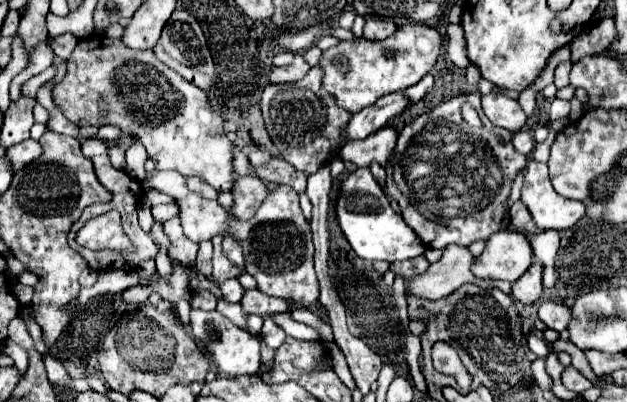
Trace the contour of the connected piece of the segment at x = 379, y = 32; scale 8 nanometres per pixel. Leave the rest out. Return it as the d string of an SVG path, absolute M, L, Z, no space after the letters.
M370 16L366 19L363 30L363 37L368 40L386 40L390 34L398 30L398 26L392 18L380 19Z

